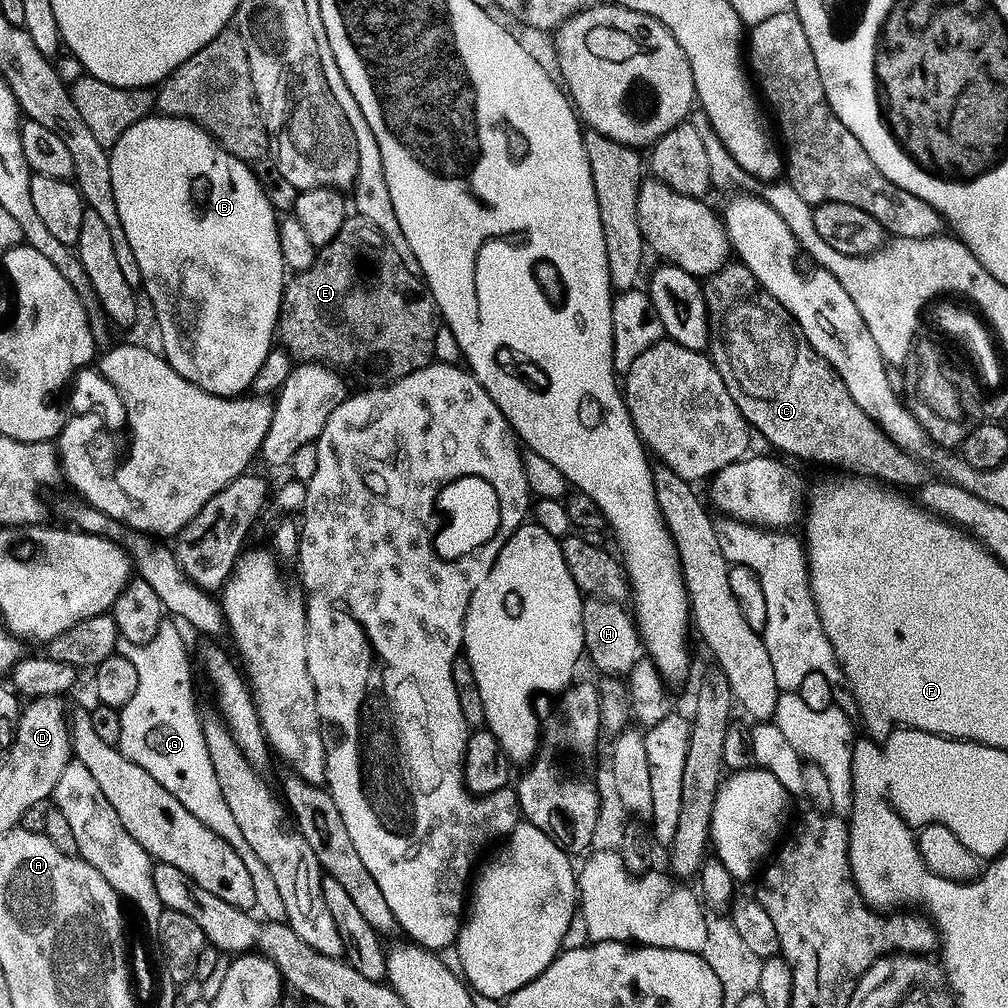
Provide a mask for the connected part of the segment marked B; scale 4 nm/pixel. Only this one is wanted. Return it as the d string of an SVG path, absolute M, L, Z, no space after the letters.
M149 114L143 120L134 122L134 126L130 126L130 130L126 130L126 134L122 134L122 138L118 138L116 143L111 145L108 161L110 178L113 179L114 202L117 203L118 216L126 232L126 240L130 242L135 261L141 270L142 292L148 295L148 300L156 311L156 324L160 327L160 340L164 343L164 359L171 368L178 370L178 374L182 374L182 378L186 378L186 382L210 394L236 398L247 393L253 387L258 370L262 370L268 353L274 348L274 337L280 323L280 303L284 297L286 283L278 215L276 216L275 210L272 209L272 200L264 193L259 178L252 173L253 165L247 160L234 158L234 154L227 152L205 128L201 128L193 120L159 114Z

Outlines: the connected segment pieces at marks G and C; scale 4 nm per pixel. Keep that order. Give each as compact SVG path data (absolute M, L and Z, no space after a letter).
M165 622L158 626L158 634L154 634L154 638L145 644L117 639L116 652L131 662L138 672L138 690L134 690L134 698L130 698L130 702L119 709L122 734L118 747L121 754L130 758L130 762L142 766L142 770L146 770L146 774L150 774L150 778L157 780L163 788L170 790L170 794L174 794L174 798L178 798L178 802L182 802L182 806L186 806L186 810L190 810L198 822L214 830L214 834L221 836L233 848L238 858L242 858L242 866L250 870L250 882L254 882L254 898L259 915L266 920L283 921L284 907L282 898L278 898L278 886L274 886L270 870L262 866L258 854L254 854L246 838L242 838L242 830L238 830L238 822L234 822L234 814L230 814L230 806L226 806L226 798L222 798L222 786L218 786L218 778L210 762L210 750L206 750L202 716L196 713L196 700L192 697L192 670L188 666L188 650L184 646L183 634L171 622Z
M729 262L707 277L702 287L710 325L707 355L718 374L722 374L722 382L726 382L726 390L730 390L730 398L734 398L738 410L757 433L760 431L777 448L777 453L785 452L780 454L813 460L816 464L838 464L842 470L888 486L919 486L930 479L929 469L911 452L890 442L886 433L864 413L862 406L850 398L850 390L846 390L840 375L816 355L796 319L762 287L746 265Z

